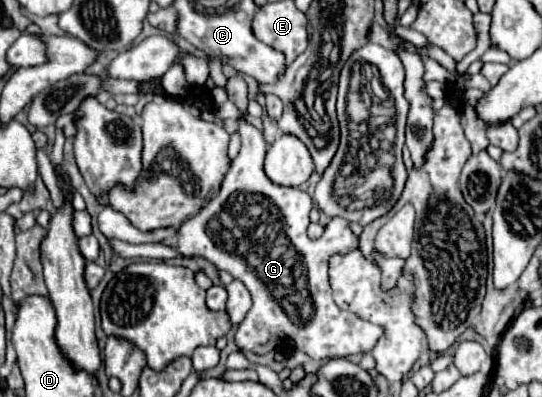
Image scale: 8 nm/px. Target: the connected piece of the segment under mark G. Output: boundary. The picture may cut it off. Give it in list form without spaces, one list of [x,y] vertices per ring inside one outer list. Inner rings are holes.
[[[239,119],[239,135],[241,151],[231,163],[221,191],[201,209],[201,213],[185,221],[181,229],[141,233],[137,227],[129,225],[125,215],[109,209],[107,205],[97,217],[99,231],[105,237],[115,237],[127,243],[171,245],[183,255],[203,257],[217,269],[243,281],[251,291],[253,307],[237,327],[235,343],[239,349],[265,355],[279,343],[293,341],[299,351],[317,361],[369,353],[377,343],[377,337],[381,337],[381,327],[339,309],[333,301],[327,277],[329,257],[357,247],[357,237],[351,233],[349,221],[333,217],[329,227],[325,227],[325,233],[317,241],[311,241],[307,237],[311,197],[297,187],[277,185],[265,175],[263,159],[267,145],[259,129],[249,125],[245,119]],[[215,243],[219,243],[221,253],[215,253]]]

